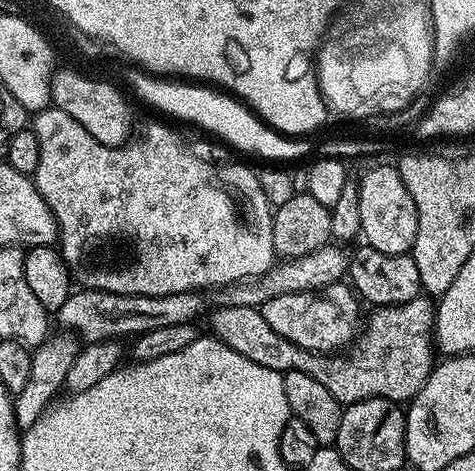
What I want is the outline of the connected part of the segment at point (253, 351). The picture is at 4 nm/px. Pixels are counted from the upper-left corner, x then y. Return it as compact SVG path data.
M428 295L416 296L411 302L395 306L374 307L368 313L363 331L344 354L322 354L303 350L295 342L287 342L283 334L275 334L260 308L251 306L214 307L208 317L212 335L223 341L235 354L243 354L251 362L282 374L311 374L341 405L363 402L367 398L383 398L409 402L419 394L435 365L433 322L435 304Z

